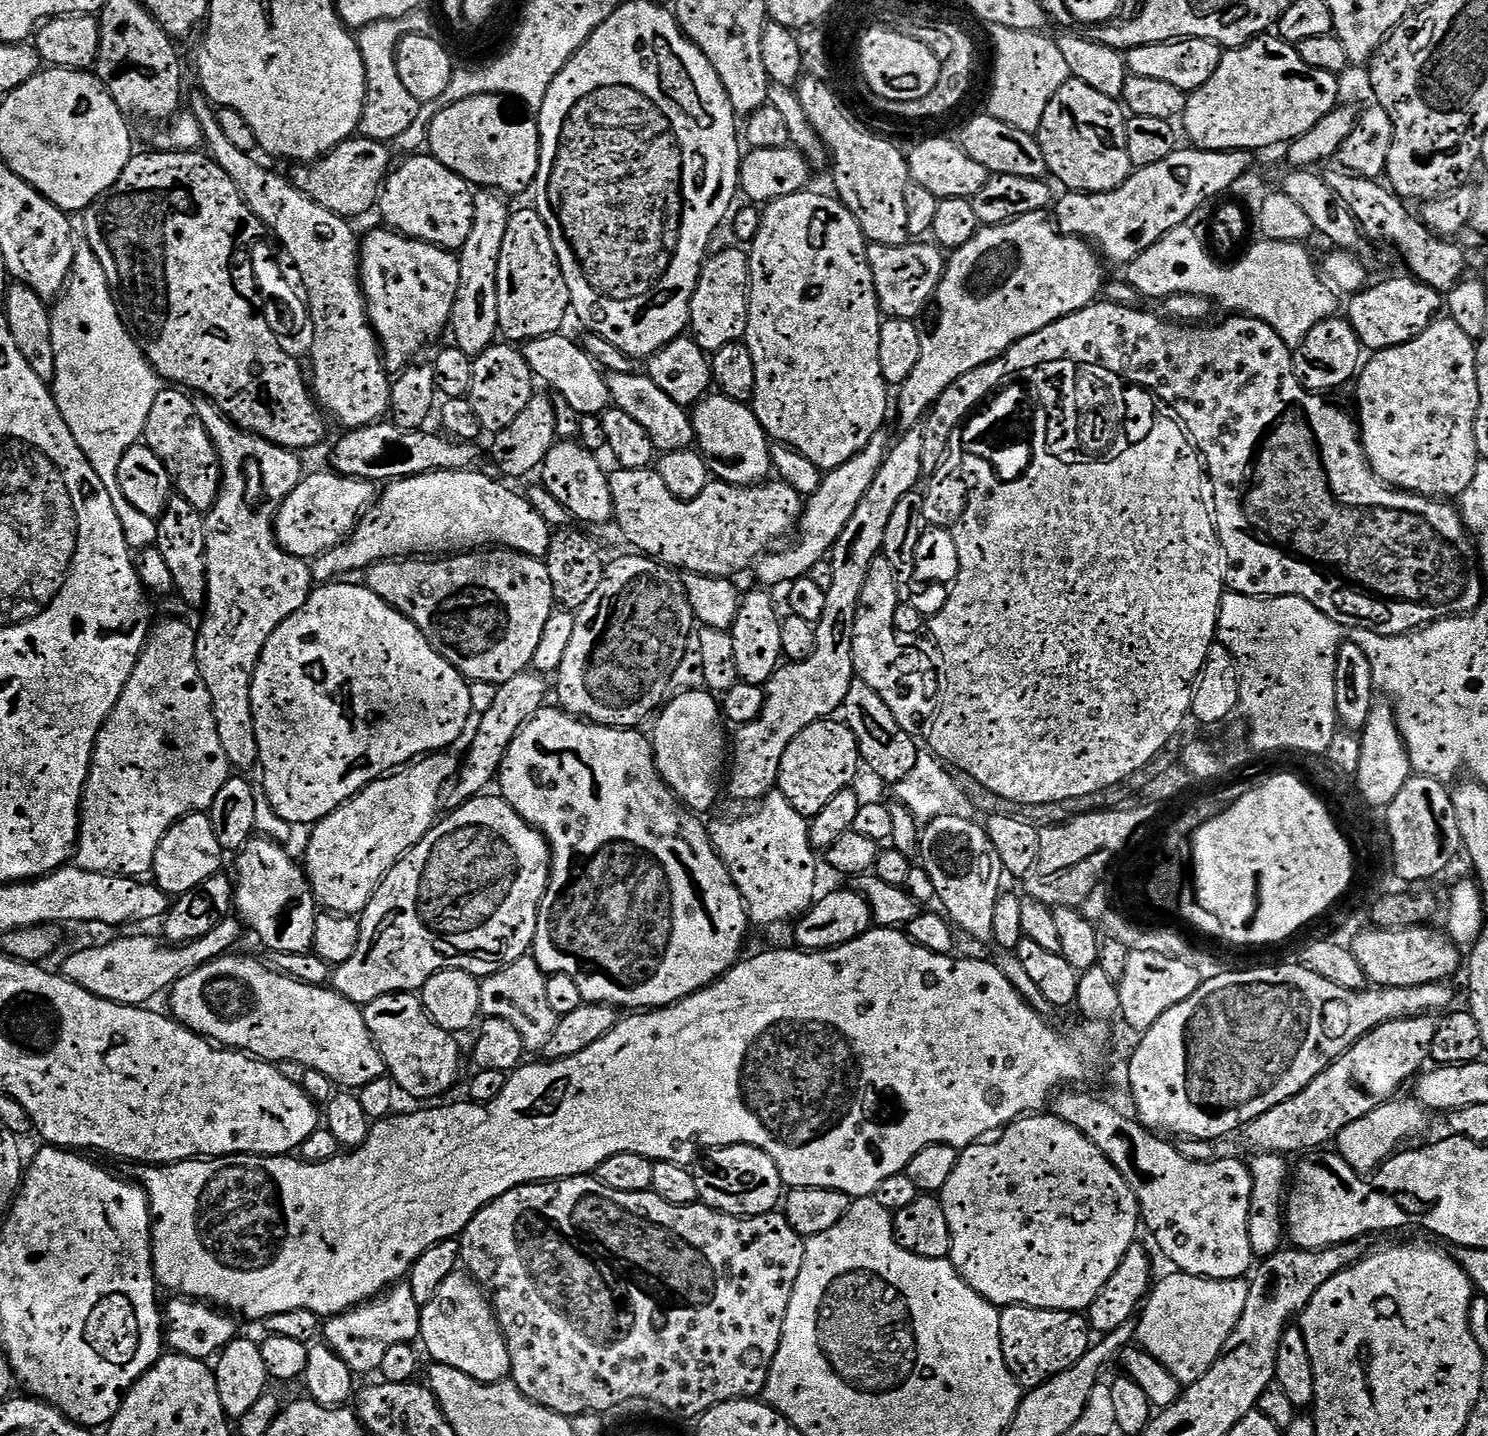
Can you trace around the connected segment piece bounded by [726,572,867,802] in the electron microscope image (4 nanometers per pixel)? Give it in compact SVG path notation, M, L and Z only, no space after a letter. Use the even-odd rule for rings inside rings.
M836 572L836 584L831 584L830 592L826 593L826 610L822 610L822 618L820 619L820 623L816 625L816 649L814 650L814 654L810 654L810 658L808 660L788 662L783 666L777 667L775 671L773 671L770 679L767 681L766 695L764 697L764 708L760 712L760 716L756 721L753 722L753 724L741 724L735 729L736 745L734 745L733 748L731 745L730 748L730 776L732 772L732 781L730 781L729 784L727 781L727 795L729 792L729 794L732 795L736 800L752 800L751 802L759 802L763 800L769 792L773 791L773 789L777 787L776 779L780 773L780 759L786 750L786 746L790 746L790 742L794 742L794 738L798 734L802 734L802 730L806 726L810 726L815 720L823 720L825 718L831 717L833 713L835 713L832 711L834 711L835 708L837 711L837 709L843 705L844 699L846 698L846 690L850 690L850 686L852 685L854 679L854 669L852 666L852 631L854 630L856 608L858 605L860 605L860 595L866 586L866 578L867 576L864 574L864 572Z

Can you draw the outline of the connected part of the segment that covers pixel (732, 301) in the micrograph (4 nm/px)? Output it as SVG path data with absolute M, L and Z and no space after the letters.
M735 247L713 251L705 259L694 298L690 302L690 335L697 346L709 354L722 350L722 346L727 344L743 341L748 328L749 253L743 247Z

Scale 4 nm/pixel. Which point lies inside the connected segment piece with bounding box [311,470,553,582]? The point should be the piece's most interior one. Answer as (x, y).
(444, 512)

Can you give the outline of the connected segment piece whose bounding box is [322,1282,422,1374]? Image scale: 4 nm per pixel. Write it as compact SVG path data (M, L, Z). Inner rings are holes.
M401 1282L374 1300L365 1300L347 1312L327 1317L322 1324L322 1338L342 1358L342 1362L350 1366L352 1373L375 1373L390 1346L412 1344L419 1337L421 1307L414 1302L414 1294L408 1283Z

